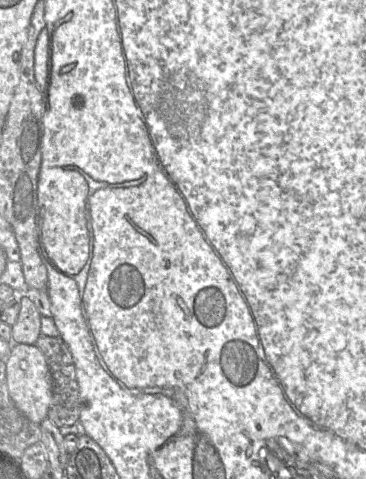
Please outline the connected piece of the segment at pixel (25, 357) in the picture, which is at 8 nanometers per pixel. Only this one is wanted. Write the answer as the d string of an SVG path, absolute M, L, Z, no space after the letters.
M12 343L6 362L6 383L16 408L30 421L40 425L51 405L52 375L42 351L35 344Z

